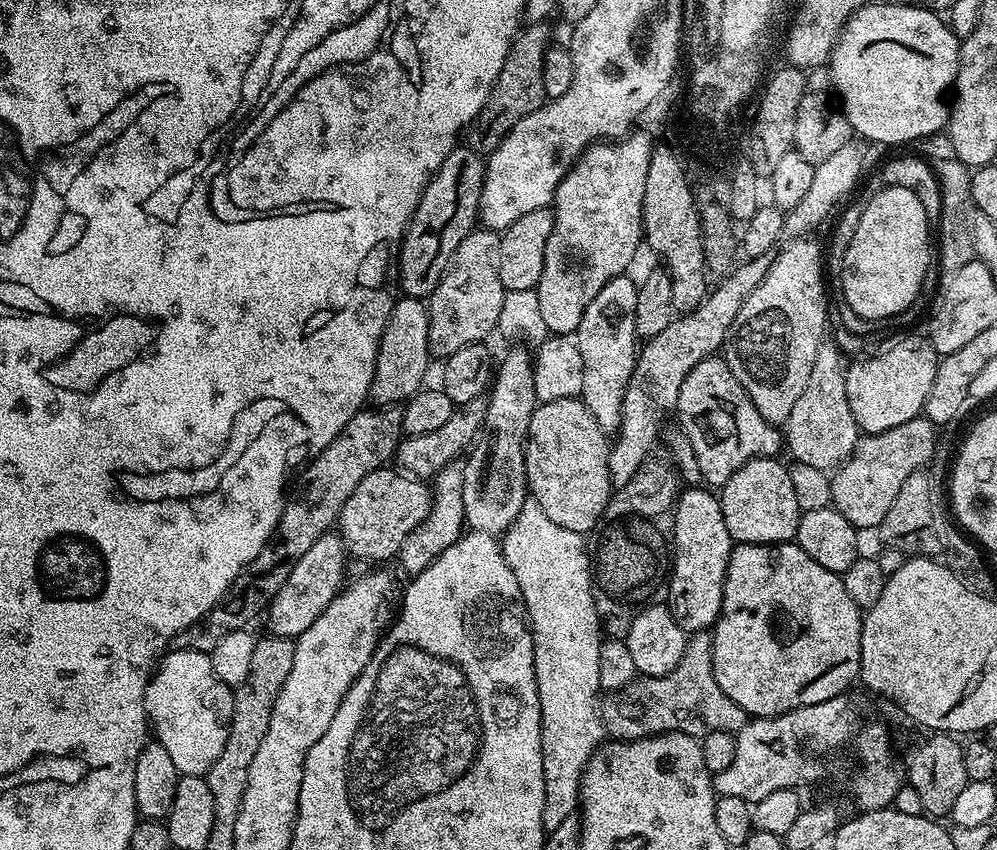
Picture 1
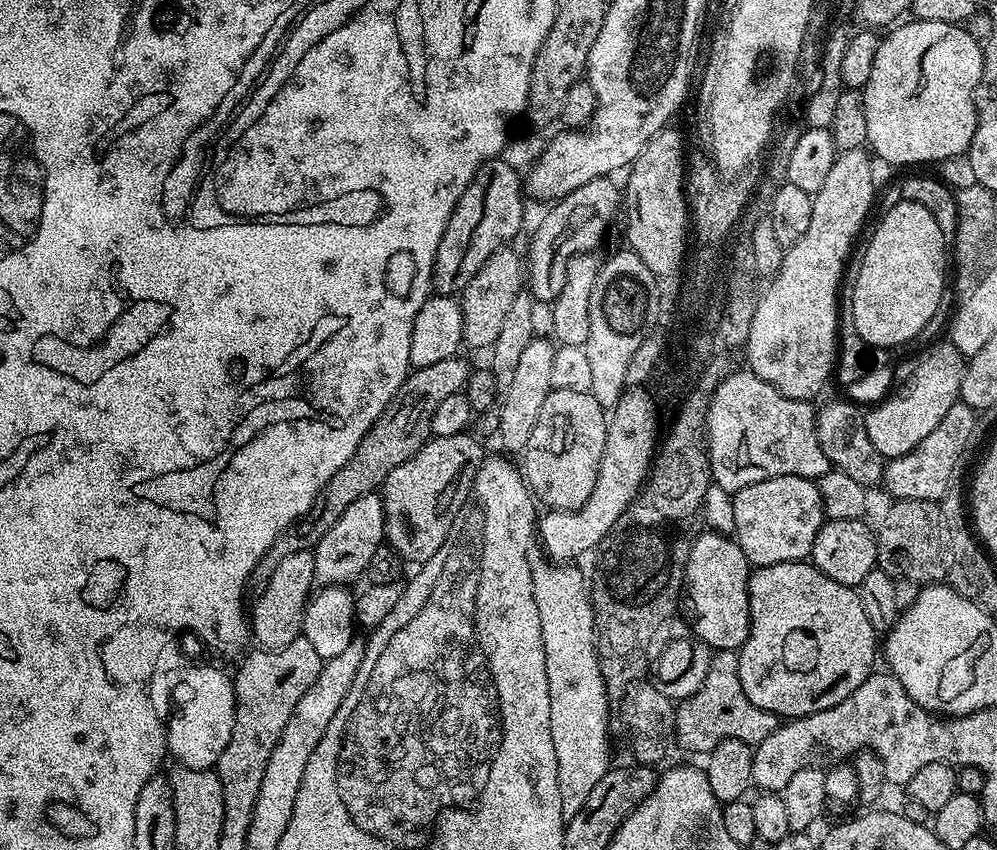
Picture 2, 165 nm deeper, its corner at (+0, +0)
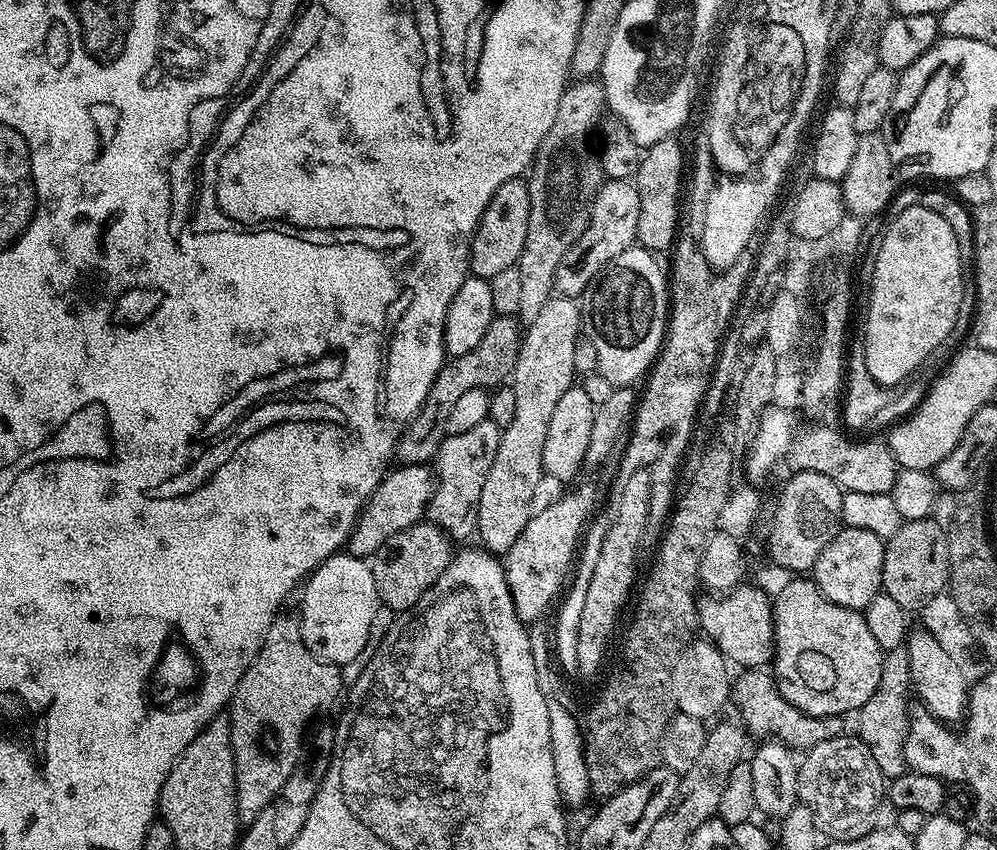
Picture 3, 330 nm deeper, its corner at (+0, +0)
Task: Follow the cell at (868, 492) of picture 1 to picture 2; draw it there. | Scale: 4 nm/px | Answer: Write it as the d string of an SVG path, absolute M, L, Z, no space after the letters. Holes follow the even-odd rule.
M958 402L950 406L950 410L946 410L946 418L942 418L942 422L938 422L932 433L914 450L910 450L910 454L902 454L902 458L887 461L882 488L892 495L891 499L941 501L953 480L957 479L956 467L976 432L976 416L977 409L971 408L969 404Z

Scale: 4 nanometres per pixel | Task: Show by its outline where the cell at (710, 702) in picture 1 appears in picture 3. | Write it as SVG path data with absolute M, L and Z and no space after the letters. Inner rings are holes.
M749 668L739 675L731 685L730 700L733 705L736 703L739 723L746 729L749 737L764 736L760 738L771 738L793 750L807 750L818 746L823 740L845 735L844 716L811 716L798 710L798 706L790 706L790 702L782 698L771 671Z

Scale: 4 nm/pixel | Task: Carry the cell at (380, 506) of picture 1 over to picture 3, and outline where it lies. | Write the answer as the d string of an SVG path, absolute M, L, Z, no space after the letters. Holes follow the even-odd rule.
M486 419L463 434L445 435L440 449L436 451L434 457L436 489L432 491L432 501L428 503L426 516L431 523L437 524L453 538L473 535L476 532L482 485L486 482L486 474L490 474L490 462L494 462L494 454L498 454L501 431L493 420Z

